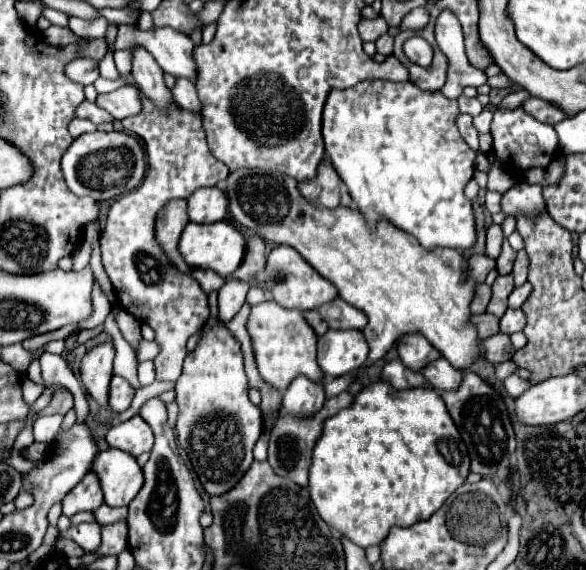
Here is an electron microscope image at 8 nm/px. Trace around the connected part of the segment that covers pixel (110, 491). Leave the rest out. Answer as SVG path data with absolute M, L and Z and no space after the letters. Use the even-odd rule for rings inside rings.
M103 450L95 456L91 472L99 478L107 506L127 506L143 486L137 460L123 450Z

